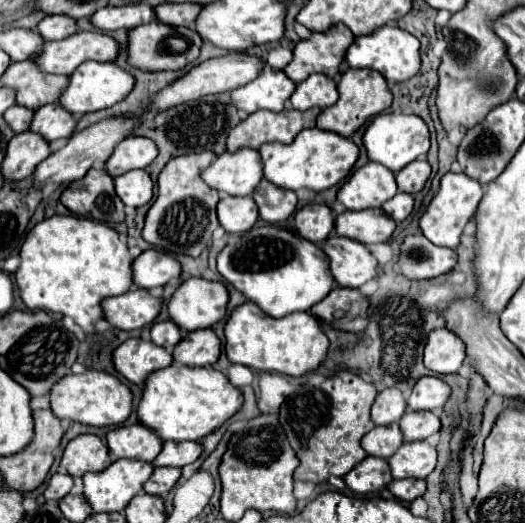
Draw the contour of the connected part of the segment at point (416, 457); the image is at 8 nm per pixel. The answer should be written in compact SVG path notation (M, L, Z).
M405 442L389 460L393 478L425 478L433 472L437 452L427 442Z

